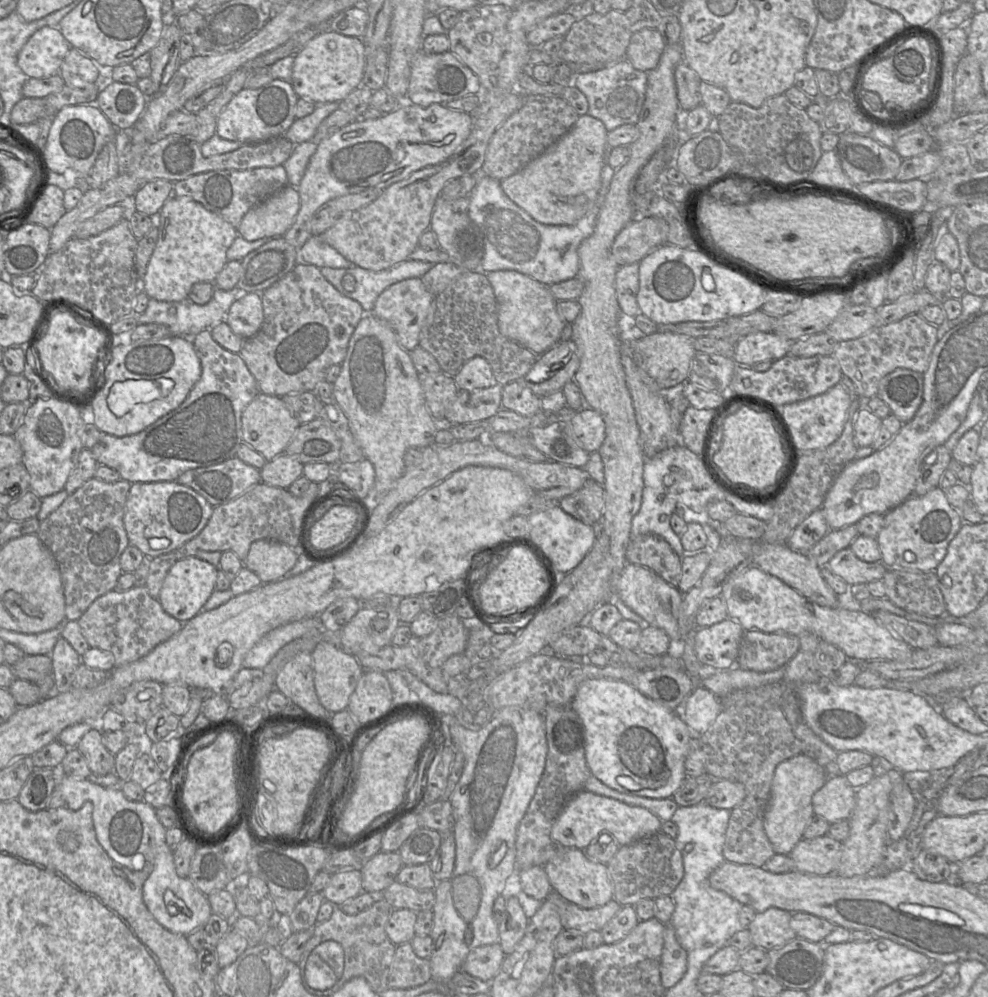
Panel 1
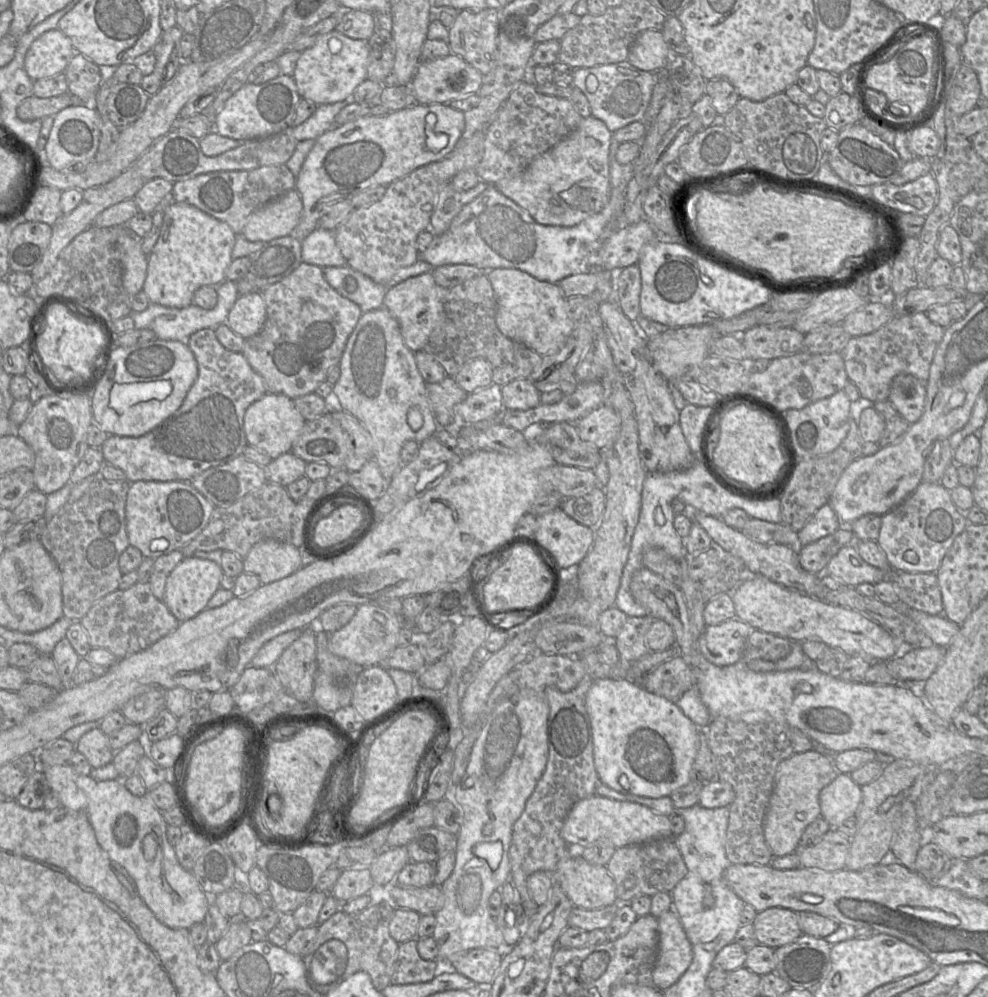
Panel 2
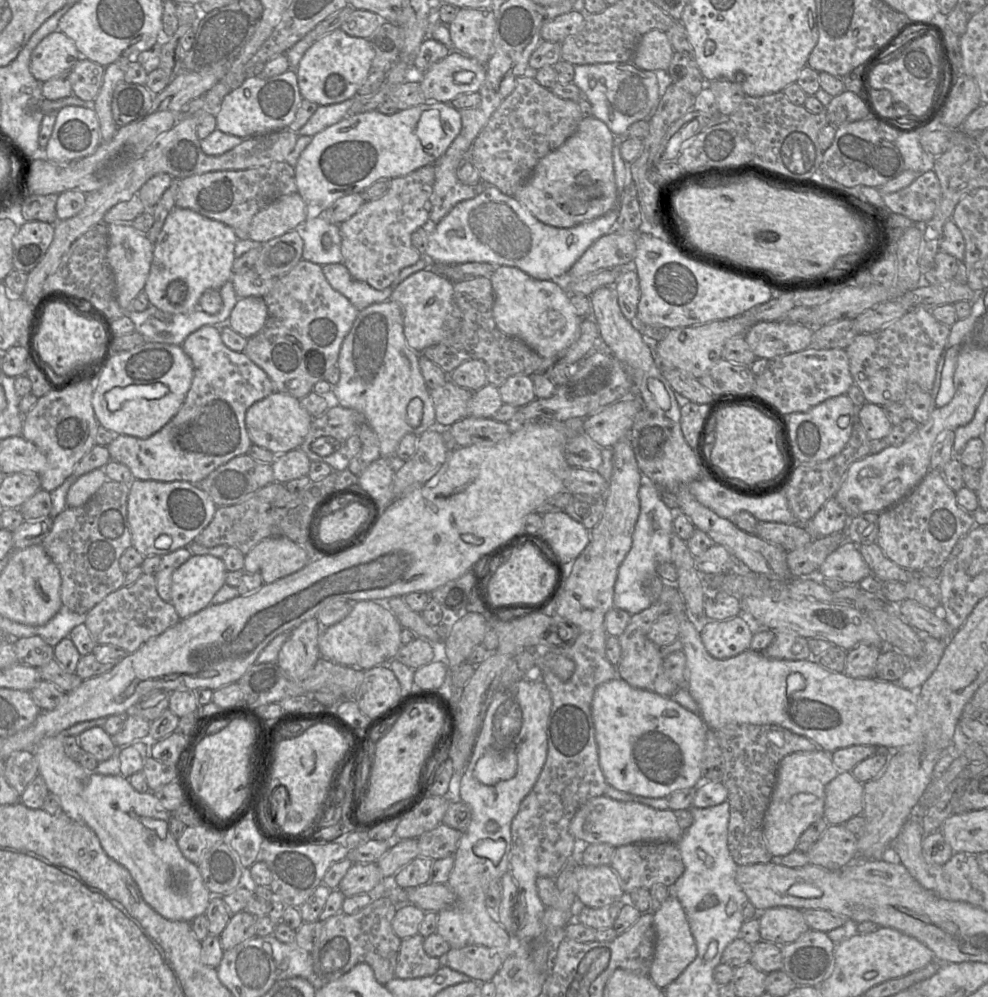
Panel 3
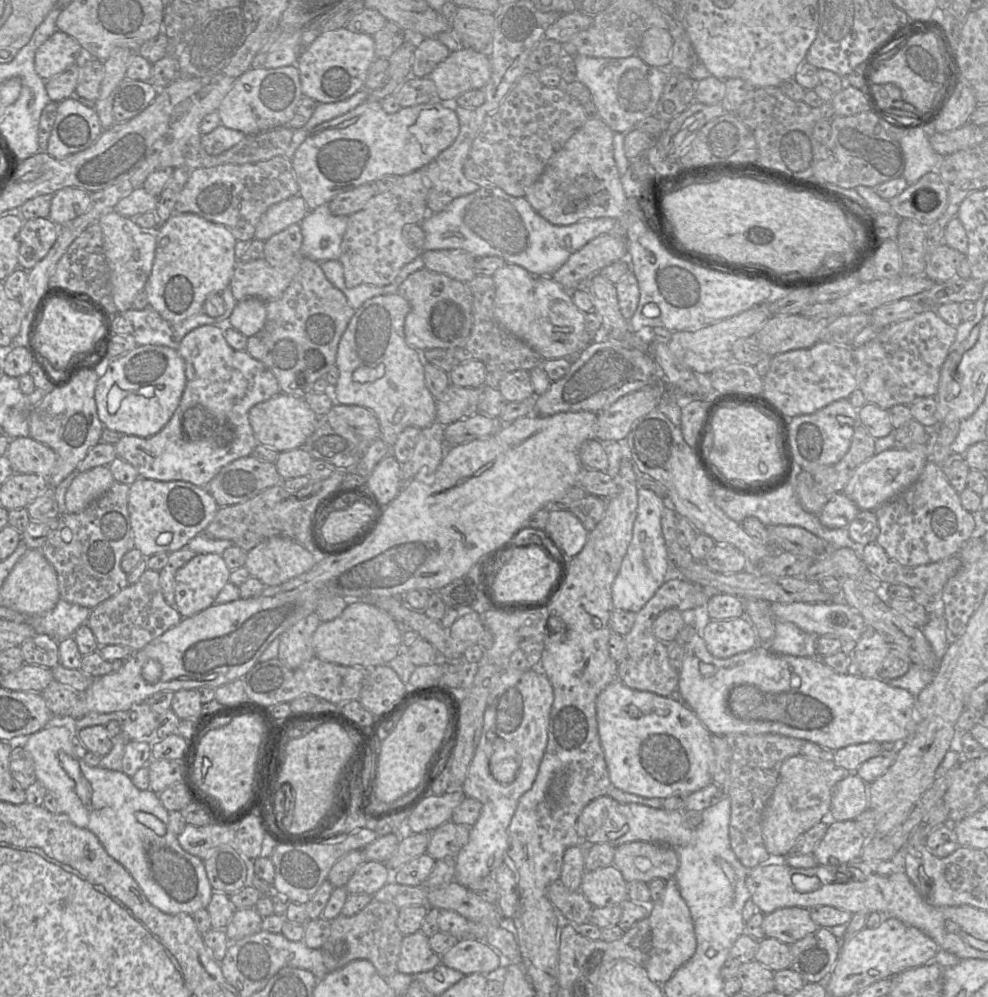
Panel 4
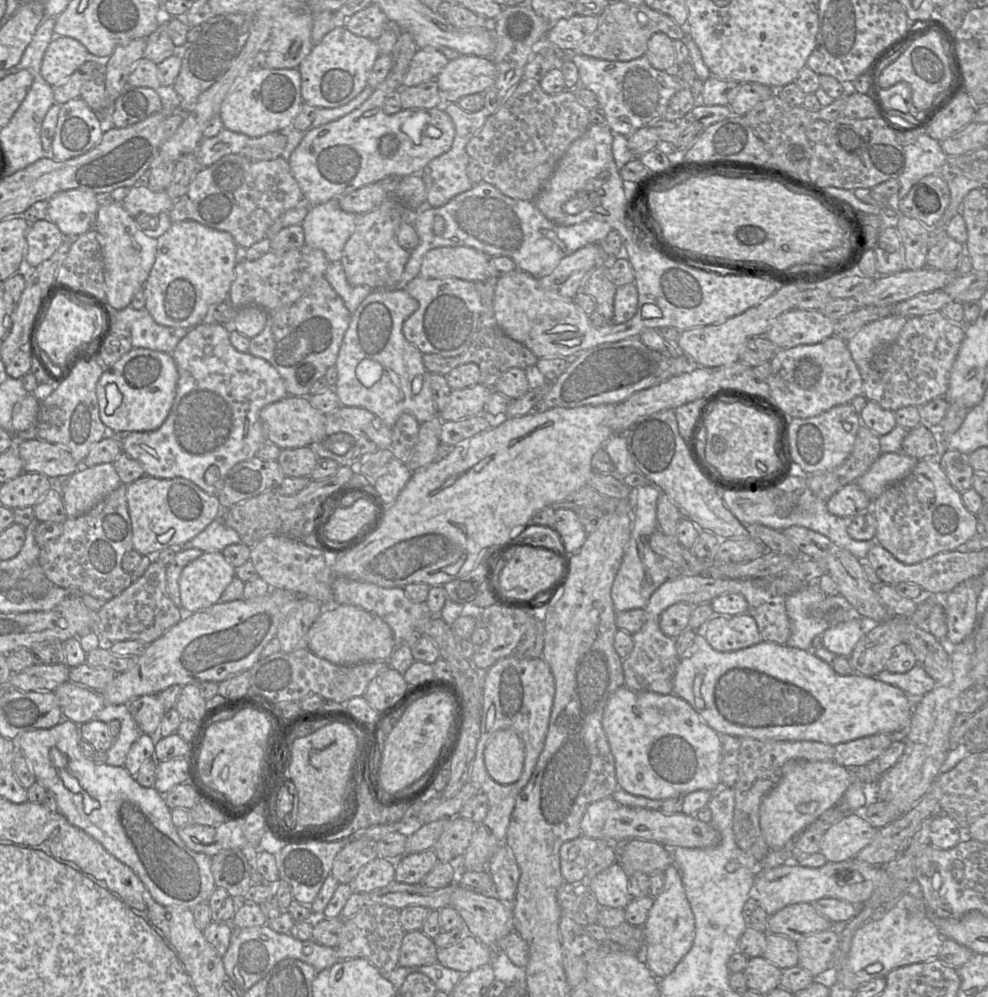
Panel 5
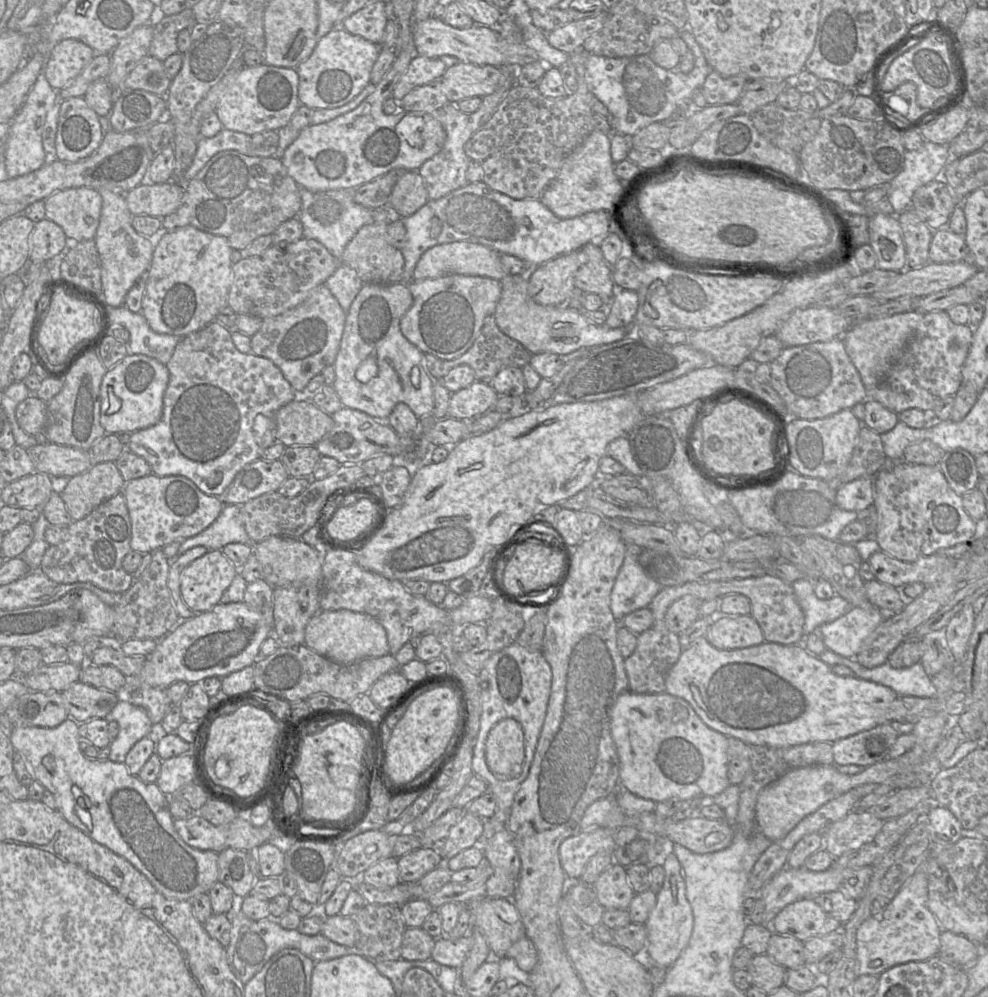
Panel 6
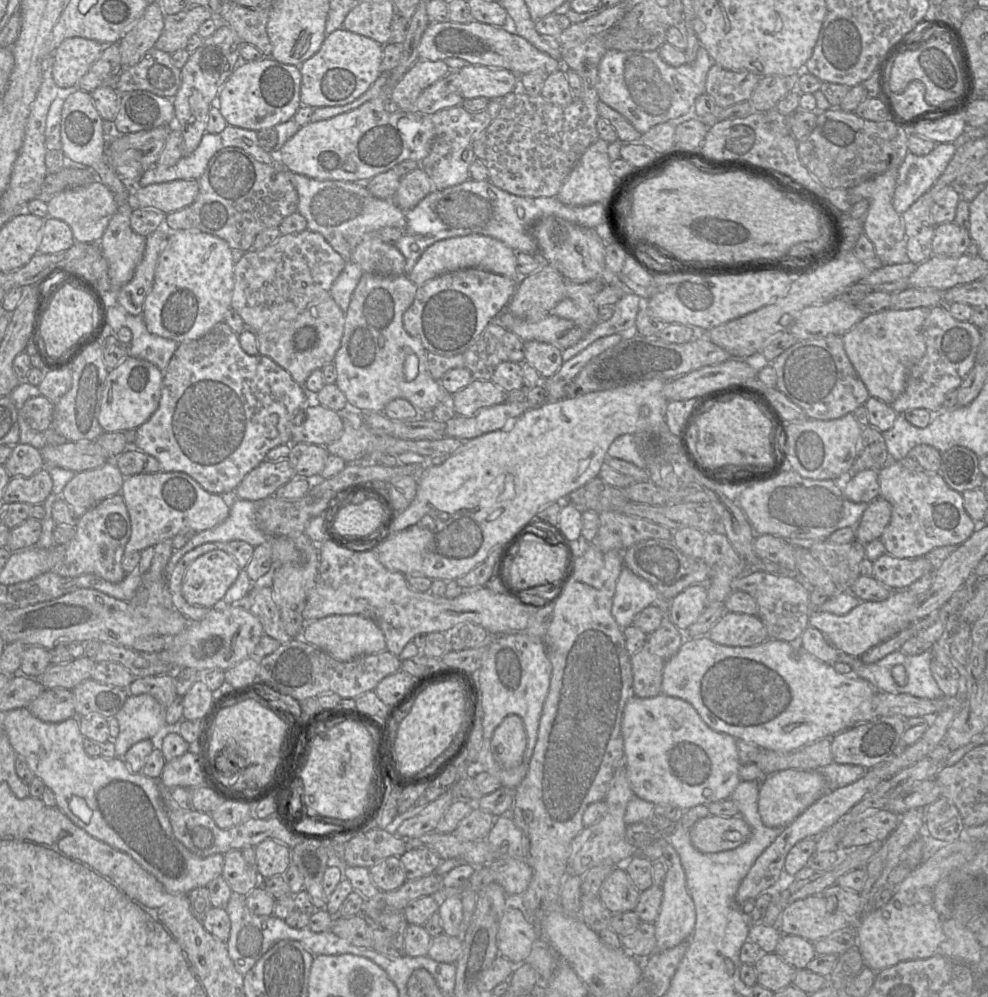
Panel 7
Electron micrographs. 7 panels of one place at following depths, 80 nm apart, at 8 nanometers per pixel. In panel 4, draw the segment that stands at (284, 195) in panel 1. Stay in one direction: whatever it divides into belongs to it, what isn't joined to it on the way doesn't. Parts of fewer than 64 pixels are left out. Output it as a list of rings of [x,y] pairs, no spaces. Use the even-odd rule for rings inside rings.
[[[299,194],[270,206],[261,216],[254,239],[266,241],[292,224],[299,224],[309,209]]]

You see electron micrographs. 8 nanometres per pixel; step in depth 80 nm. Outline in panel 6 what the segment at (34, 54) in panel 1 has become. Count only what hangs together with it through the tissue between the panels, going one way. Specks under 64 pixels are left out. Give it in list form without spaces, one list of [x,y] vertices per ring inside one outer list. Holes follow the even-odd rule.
[[[64,39],[51,50],[44,72],[50,86],[60,91],[72,82],[91,62],[96,52],[77,39]]]

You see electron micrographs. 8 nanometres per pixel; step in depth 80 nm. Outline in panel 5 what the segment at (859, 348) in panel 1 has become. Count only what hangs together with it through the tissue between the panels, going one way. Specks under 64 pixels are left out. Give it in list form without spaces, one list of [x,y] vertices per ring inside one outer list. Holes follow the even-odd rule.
[[[941,311],[909,317],[895,341],[881,349],[869,363],[869,367],[861,369],[863,395],[868,401],[877,402],[882,408],[893,412],[906,406],[918,407],[934,398],[945,396],[949,388],[950,373],[964,336],[965,325],[951,322]]]

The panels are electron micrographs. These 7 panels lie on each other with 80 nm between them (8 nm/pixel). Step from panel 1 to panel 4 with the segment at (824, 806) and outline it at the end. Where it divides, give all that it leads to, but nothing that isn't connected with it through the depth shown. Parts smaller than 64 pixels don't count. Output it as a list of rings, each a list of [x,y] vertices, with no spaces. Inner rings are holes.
[[[850,772],[833,788],[828,818],[832,821],[855,820],[868,807],[868,784]]]

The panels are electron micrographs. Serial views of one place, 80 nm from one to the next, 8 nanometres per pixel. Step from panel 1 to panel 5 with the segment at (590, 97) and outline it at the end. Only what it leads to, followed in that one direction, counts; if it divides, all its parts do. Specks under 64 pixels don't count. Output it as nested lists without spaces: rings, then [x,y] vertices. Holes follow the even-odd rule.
[[[557,51],[561,60],[569,57],[575,64],[579,72],[579,84],[596,95],[599,109],[607,121],[606,125],[614,134],[612,153],[616,167],[620,170],[633,159],[627,136],[646,126],[650,121],[663,118],[670,99],[682,89],[682,82],[677,76],[671,76],[666,71],[652,67],[645,55],[622,62]]]

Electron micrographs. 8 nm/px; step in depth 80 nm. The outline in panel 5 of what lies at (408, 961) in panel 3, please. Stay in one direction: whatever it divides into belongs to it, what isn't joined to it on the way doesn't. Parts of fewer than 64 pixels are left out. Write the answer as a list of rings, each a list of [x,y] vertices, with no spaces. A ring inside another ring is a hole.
[[[422,931],[406,932],[400,948],[399,966],[431,965],[438,962],[437,950],[434,940]]]

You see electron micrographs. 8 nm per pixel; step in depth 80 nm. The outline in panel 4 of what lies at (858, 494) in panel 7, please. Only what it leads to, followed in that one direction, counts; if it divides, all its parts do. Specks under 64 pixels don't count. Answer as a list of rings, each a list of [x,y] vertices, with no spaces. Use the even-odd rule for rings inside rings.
[[[840,492],[833,495],[817,515],[822,525],[836,529],[848,527],[859,511],[858,506]]]

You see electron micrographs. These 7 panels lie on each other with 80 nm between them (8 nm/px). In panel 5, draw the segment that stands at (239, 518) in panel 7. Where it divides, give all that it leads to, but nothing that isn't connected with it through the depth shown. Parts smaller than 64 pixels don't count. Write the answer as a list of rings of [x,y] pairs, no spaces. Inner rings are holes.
[[[218,517],[197,536],[186,542],[182,548],[197,548],[206,553],[214,553],[222,552],[226,546],[238,543],[241,543],[239,534],[226,526]]]

